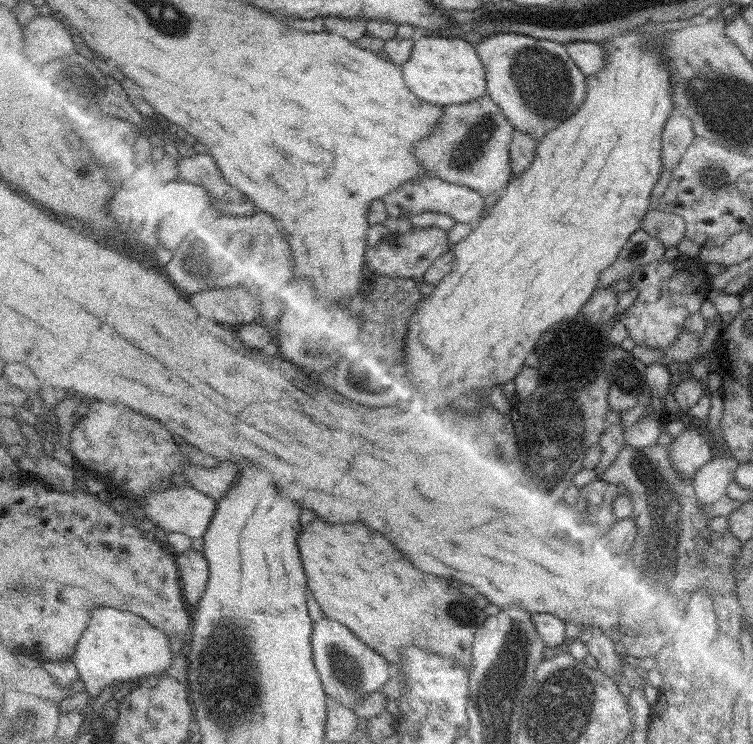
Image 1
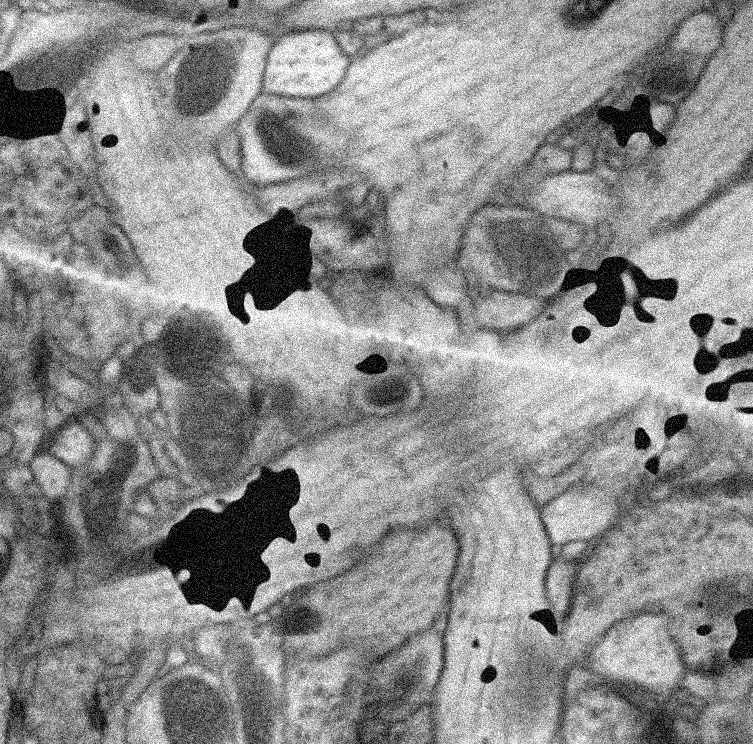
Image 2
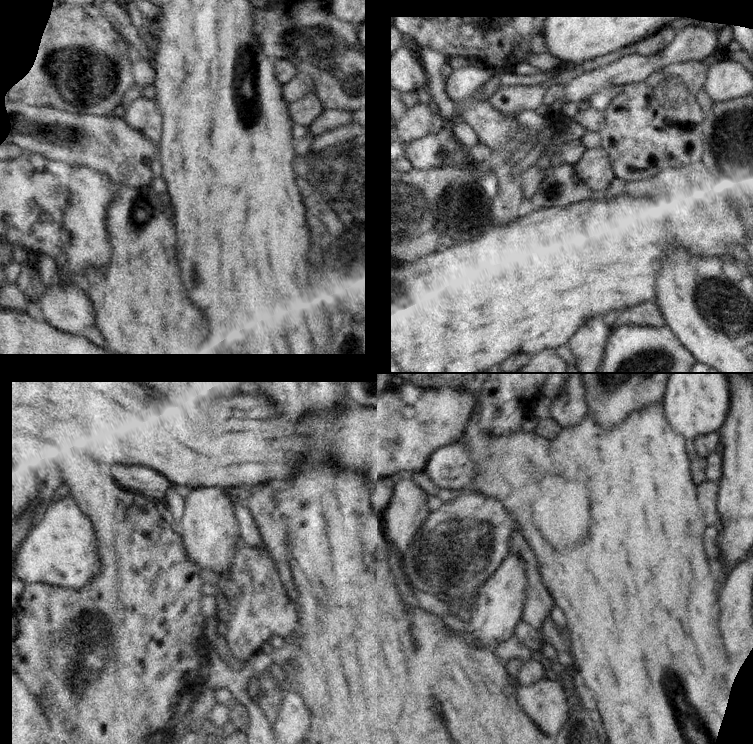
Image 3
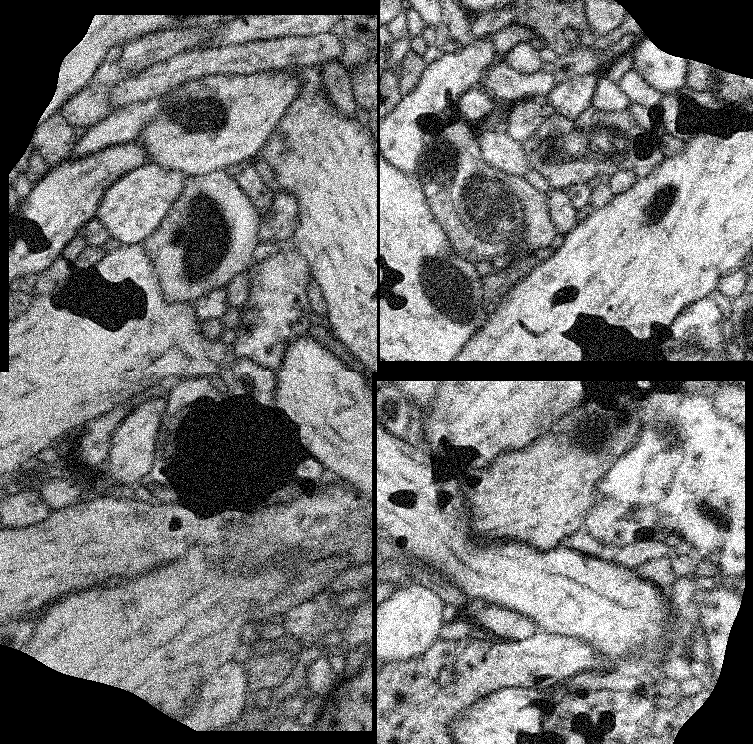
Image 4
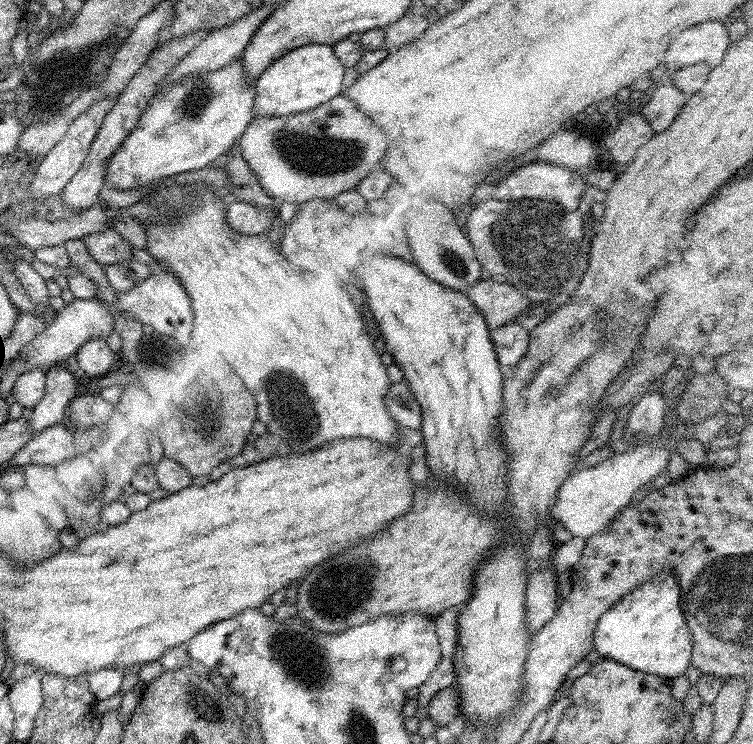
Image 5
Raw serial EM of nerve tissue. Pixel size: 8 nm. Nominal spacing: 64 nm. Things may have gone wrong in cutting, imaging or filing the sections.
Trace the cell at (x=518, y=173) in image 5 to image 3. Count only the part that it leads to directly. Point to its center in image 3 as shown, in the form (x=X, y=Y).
(x=500, y=601)

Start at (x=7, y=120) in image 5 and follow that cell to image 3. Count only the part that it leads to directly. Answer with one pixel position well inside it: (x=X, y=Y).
(x=727, y=79)

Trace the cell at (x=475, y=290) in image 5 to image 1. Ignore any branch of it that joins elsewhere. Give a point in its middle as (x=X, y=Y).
(x=235, y=306)

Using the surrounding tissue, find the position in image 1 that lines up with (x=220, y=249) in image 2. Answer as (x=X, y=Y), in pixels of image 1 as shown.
(x=529, y=256)

